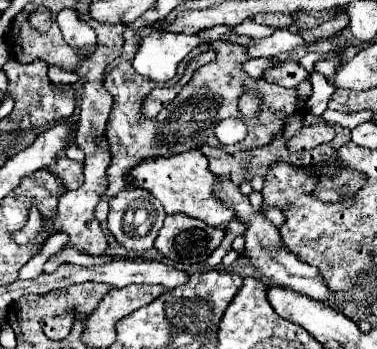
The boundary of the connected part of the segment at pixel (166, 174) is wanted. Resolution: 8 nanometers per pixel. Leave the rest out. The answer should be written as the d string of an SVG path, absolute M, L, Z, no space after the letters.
M188 150L176 156L158 156L148 158L136 168L128 172L128 184L134 188L148 190L154 198L158 198L166 210L166 214L184 214L198 220L204 220L208 226L224 226L234 218L234 210L224 206L214 194L212 186L216 184L216 176L208 168L208 160L200 150Z

